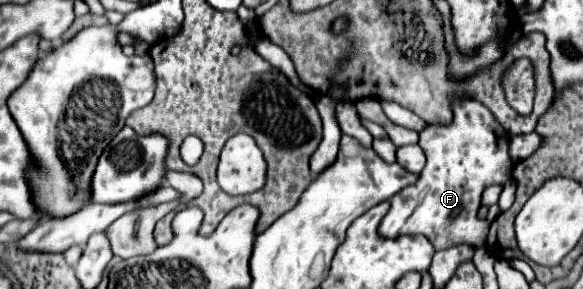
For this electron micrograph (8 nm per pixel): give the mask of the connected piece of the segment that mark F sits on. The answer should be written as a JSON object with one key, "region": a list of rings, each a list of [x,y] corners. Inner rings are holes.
{"region":[[[454,98],[452,112],[454,112],[454,120],[450,126],[430,124],[419,134],[418,144],[426,152],[428,162],[426,162],[424,170],[420,172],[420,178],[414,186],[406,186],[396,196],[390,198],[392,206],[378,228],[380,236],[396,238],[400,234],[416,234],[418,232],[418,234],[424,234],[432,242],[434,250],[452,248],[456,244],[470,244],[476,248],[486,244],[486,234],[488,234],[490,222],[480,222],[476,218],[476,214],[480,208],[482,190],[490,184],[504,184],[510,178],[510,168],[512,168],[512,158],[508,154],[510,136],[494,120],[490,110],[486,106],[482,106],[478,100]]]}

